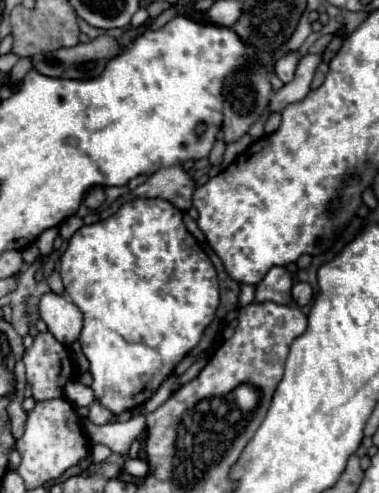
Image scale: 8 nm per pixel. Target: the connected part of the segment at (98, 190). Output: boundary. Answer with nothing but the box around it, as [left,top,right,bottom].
[85,187,107,209]

